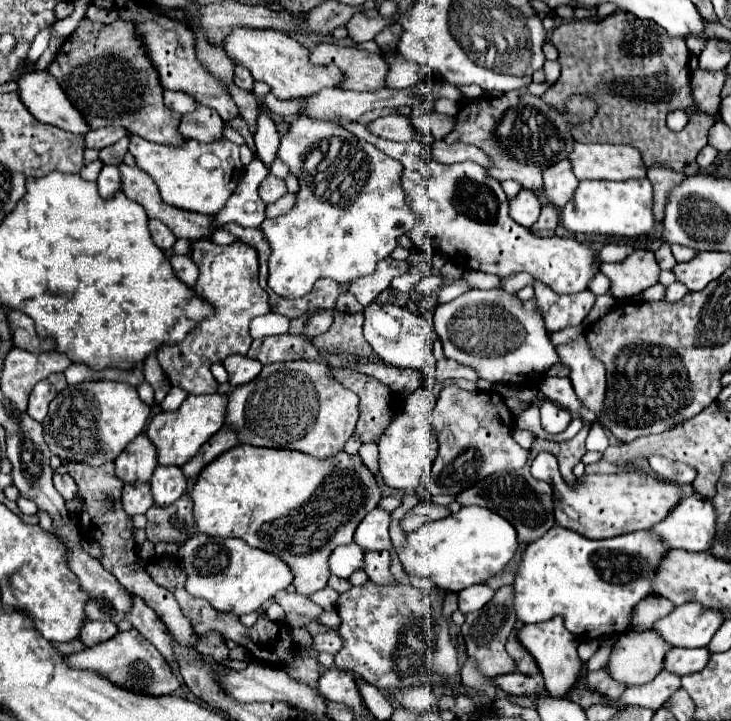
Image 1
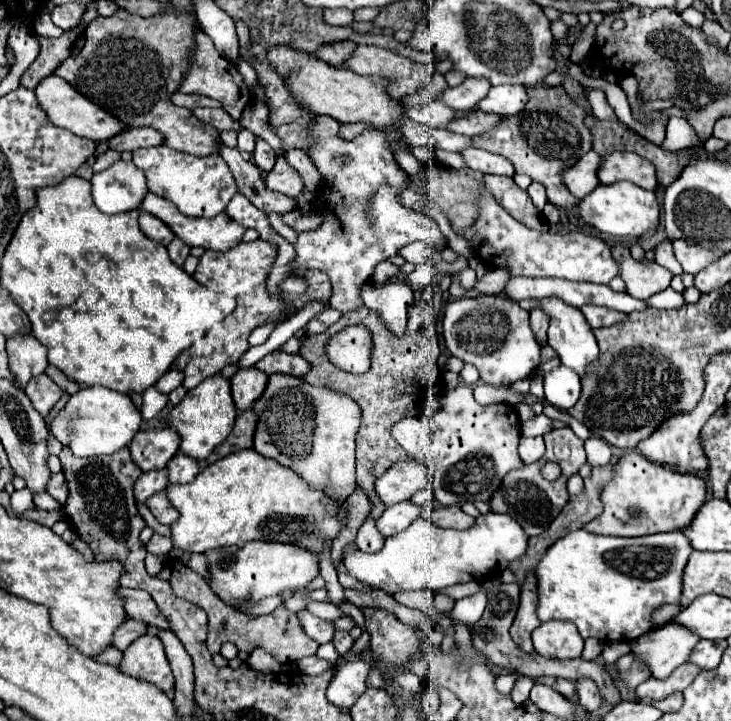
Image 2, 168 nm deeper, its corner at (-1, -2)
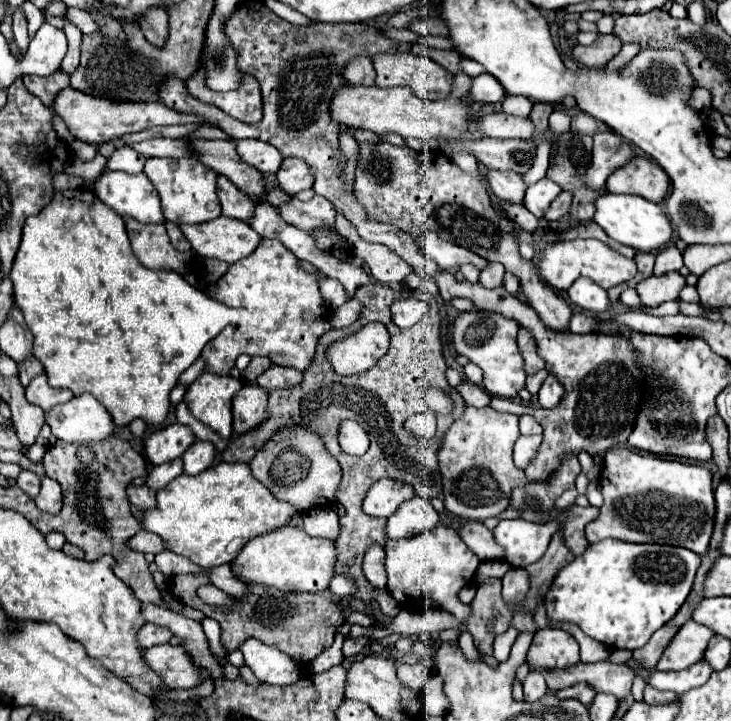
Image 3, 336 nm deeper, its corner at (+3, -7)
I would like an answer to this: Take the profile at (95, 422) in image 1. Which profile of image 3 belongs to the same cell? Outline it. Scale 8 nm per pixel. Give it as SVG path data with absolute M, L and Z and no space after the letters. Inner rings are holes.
M92 394L72 398L46 414L52 434L68 444L90 446L116 434L114 418Z

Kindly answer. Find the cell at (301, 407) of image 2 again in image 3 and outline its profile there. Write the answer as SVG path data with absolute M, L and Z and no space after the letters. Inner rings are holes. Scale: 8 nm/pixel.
M288 424L268 440L250 462L250 470L256 480L260 480L274 496L294 504L300 512L316 506L326 506L336 502L336 490L342 480L342 468L338 460L326 450L322 436L300 424Z

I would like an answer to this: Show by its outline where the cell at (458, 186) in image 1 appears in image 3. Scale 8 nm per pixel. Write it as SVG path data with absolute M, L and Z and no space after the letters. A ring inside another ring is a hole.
M564 240L556 244L548 244L540 254L538 254L538 274L540 278L552 286L554 290L568 290L570 284L578 278L590 278L594 280L600 288L608 290L616 284L622 284L630 280L636 274L636 264L634 260L624 258L622 254L614 252L600 240Z

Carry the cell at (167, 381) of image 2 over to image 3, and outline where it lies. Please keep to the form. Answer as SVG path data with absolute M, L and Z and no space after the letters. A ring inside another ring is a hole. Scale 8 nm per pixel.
M196 360L188 370L184 370L182 374L180 374L180 378L178 378L178 384L180 386L190 386L200 374L202 374L202 368L204 368L204 360Z

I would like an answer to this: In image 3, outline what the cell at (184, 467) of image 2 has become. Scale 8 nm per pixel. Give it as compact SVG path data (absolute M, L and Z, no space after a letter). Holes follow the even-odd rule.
M196 440L184 454L182 454L182 462L184 462L184 474L186 476L196 476L202 470L206 470L212 460L214 460L214 446L210 442L202 442Z

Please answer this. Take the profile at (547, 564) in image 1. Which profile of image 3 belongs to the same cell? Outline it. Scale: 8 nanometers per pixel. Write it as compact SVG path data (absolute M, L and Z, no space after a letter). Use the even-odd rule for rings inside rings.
M610 538L600 540L596 544L590 544L580 556L574 556L574 560L568 562L564 568L560 568L558 574L554 576L554 582L548 594L544 596L548 624L550 622L576 624L584 634L602 642L608 648L638 650L650 640L650 636L658 628L662 628L680 610L692 588L698 564L700 556L680 546L630 544Z

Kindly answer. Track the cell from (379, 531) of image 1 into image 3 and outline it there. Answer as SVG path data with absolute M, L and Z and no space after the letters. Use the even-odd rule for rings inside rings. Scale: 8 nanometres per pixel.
M414 496L408 502L400 504L398 510L386 520L384 532L388 538L408 538L424 532L426 528L434 528L438 522L438 514L426 498Z

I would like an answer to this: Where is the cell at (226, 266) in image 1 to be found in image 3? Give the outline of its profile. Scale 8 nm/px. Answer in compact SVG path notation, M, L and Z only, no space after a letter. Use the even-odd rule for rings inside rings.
M262 238L258 248L244 260L230 264L226 274L218 282L214 282L206 290L206 294L218 300L218 288L240 290L244 304L242 308L250 312L252 326L250 330L238 332L242 336L232 336L224 346L206 344L202 358L206 360L208 372L230 374L240 354L268 356L274 364L290 366L302 372L310 366L318 338L330 330L328 308L320 298L316 276L302 272L302 268L298 268L296 264L296 256L280 240Z

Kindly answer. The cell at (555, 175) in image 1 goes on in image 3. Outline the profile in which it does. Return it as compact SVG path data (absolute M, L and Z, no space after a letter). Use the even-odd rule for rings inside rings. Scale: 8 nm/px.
M598 132L594 134L594 150L592 150L592 162L586 168L582 176L582 184L590 190L604 188L606 178L626 164L634 156L634 150L628 142L624 142L614 132Z

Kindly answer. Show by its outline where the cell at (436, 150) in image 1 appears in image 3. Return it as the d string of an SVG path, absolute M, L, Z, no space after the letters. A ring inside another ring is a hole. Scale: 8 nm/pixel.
M488 170L486 180L488 180L490 190L498 198L504 198L504 200L510 200L510 202L522 202L526 186L524 186L520 174L502 172L502 170Z

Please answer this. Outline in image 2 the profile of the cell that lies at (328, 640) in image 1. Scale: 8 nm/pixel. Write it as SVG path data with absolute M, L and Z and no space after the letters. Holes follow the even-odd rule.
M336 631L332 641L334 641L334 645L336 645L336 649L338 649L340 655L346 655L352 649L352 645L354 645L354 639L346 631Z

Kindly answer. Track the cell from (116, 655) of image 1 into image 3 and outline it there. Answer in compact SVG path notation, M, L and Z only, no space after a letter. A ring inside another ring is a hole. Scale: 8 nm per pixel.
M158 644L144 650L146 664L162 678L168 688L194 688L200 684L198 668L186 656L184 648L172 644Z

